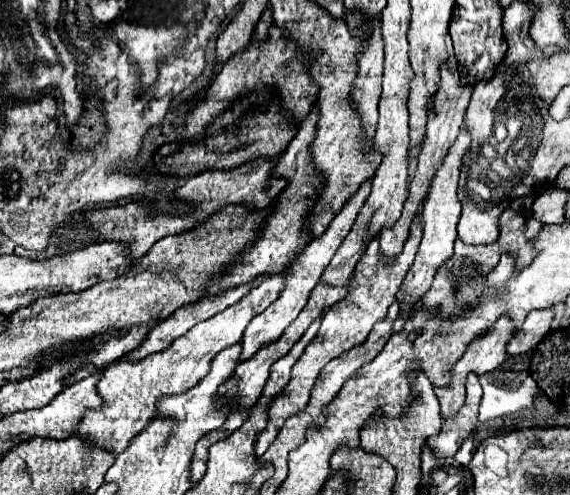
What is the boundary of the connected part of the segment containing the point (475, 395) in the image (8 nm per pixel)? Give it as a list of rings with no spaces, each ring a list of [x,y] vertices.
[[[469,375],[467,399],[465,399],[461,411],[457,411],[455,417],[449,417],[449,419],[443,417],[441,431],[427,439],[429,447],[433,449],[433,453],[437,457],[453,457],[455,451],[459,449],[461,441],[471,435],[471,431],[477,425],[477,409],[479,409],[481,395],[483,395],[483,391],[481,391],[481,383],[479,383],[479,375]]]

